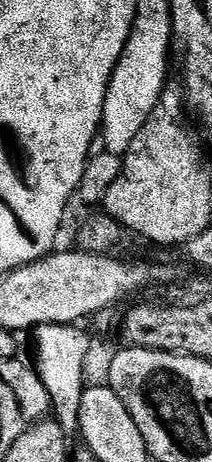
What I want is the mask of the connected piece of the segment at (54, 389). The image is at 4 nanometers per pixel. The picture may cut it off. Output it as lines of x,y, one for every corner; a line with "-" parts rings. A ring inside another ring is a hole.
43,324
35,330
35,350
37,362
35,371
42,380
50,396
53,418
62,428
69,442
80,437
80,410
85,389
85,356
90,350
92,337
81,330
82,327
66,324

